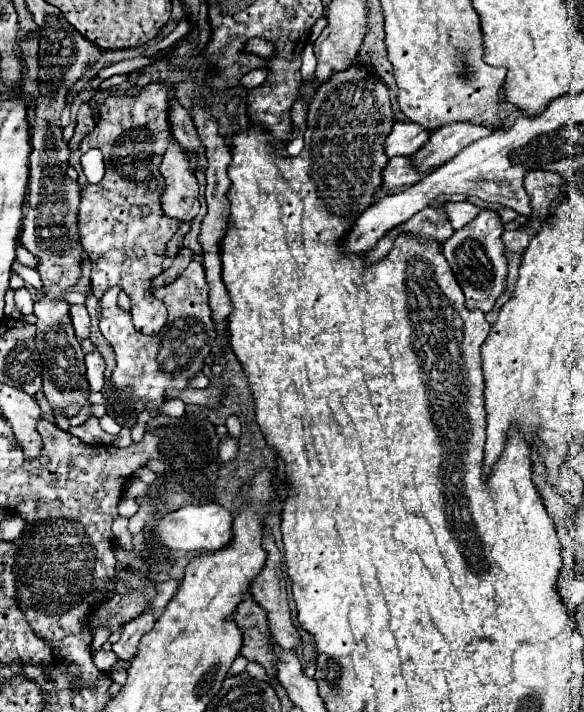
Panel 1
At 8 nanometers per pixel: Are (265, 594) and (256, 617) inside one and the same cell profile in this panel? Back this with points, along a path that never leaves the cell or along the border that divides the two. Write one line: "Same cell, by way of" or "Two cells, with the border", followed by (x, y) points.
Two cells, with the border (249, 594), (253, 596), (255, 603), (260, 604), (267, 612), (269, 627), (271, 628), (276, 646)

